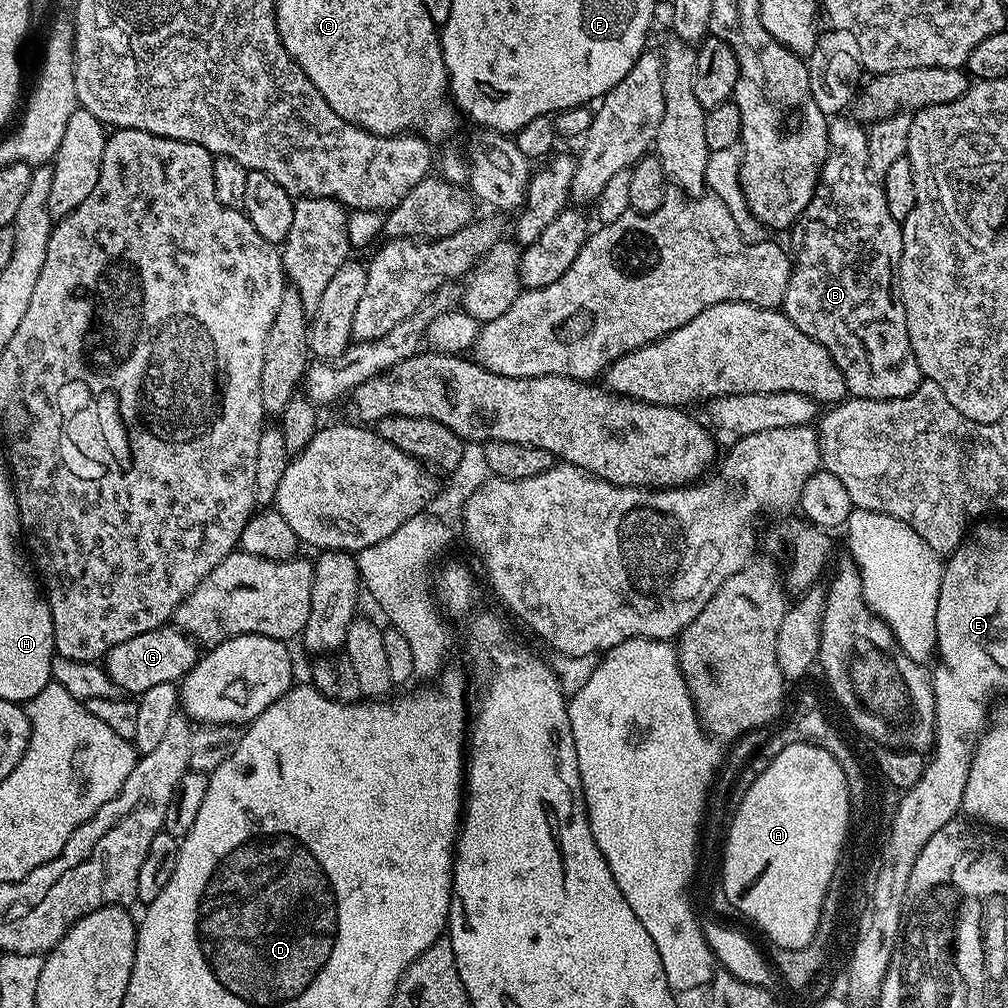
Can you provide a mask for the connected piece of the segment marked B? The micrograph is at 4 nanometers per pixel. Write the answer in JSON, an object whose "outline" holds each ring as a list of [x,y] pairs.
{"outline":[[[840,114],[828,121],[828,157],[820,171],[814,198],[792,225],[792,277],[782,311],[810,338],[823,346],[838,366],[849,393],[857,400],[906,398],[921,382],[920,367],[910,346],[906,314],[898,299],[902,258],[902,224],[890,214],[884,189],[868,170],[868,133],[855,119]]]}

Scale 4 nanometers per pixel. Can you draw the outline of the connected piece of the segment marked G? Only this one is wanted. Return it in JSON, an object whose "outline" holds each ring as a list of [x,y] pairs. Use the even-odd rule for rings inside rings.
{"outline":[[[175,626],[155,628],[109,648],[103,657],[102,667],[117,689],[125,688],[128,691],[125,693],[139,694],[150,690],[150,686],[183,681],[185,674],[196,665],[198,651],[195,647],[197,645]]]}

